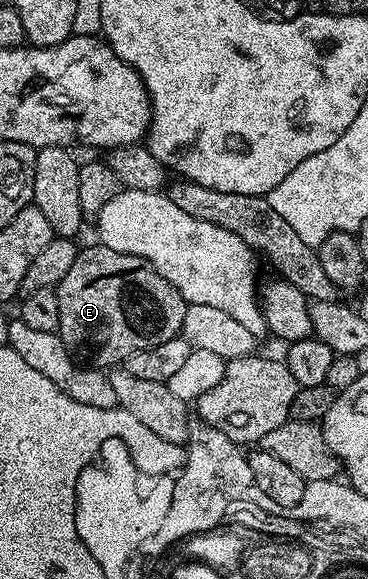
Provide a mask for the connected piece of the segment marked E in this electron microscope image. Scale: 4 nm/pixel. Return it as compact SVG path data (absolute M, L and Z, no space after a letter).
M102 245L94 246L87 248L84 246L79 252L77 261L73 261L73 265L69 268L69 273L65 273L65 277L61 277L57 288L59 308L61 309L61 321L57 333L63 338L63 344L75 356L76 360L96 369L115 369L126 364L127 359L133 357L133 353L137 353L141 349L149 349L153 345L162 345L164 341L176 338L182 332L188 303L183 300L181 293L177 293L177 289L173 289L173 285L169 285L169 281L165 281L165 277L161 277L161 273L157 273L157 269L153 269L149 260L133 257L129 253L117 253L117 249L109 249Z

